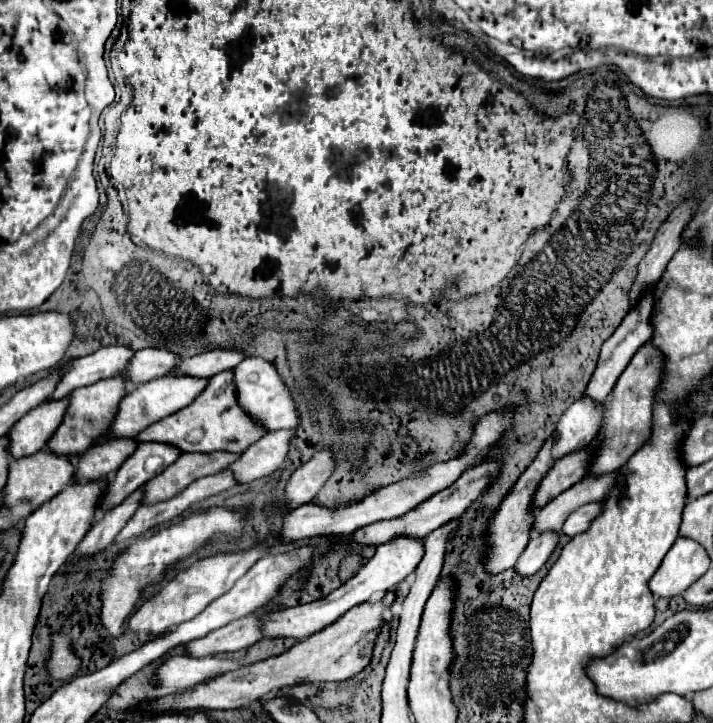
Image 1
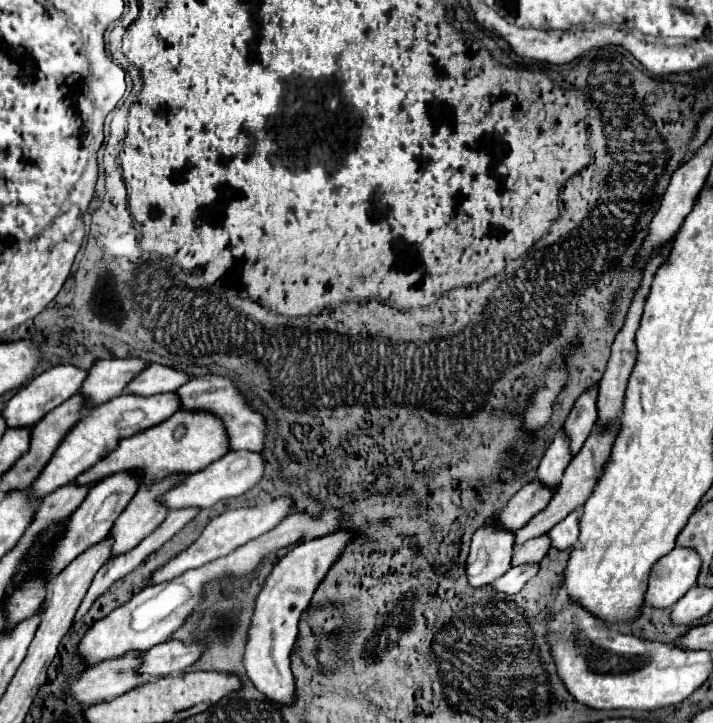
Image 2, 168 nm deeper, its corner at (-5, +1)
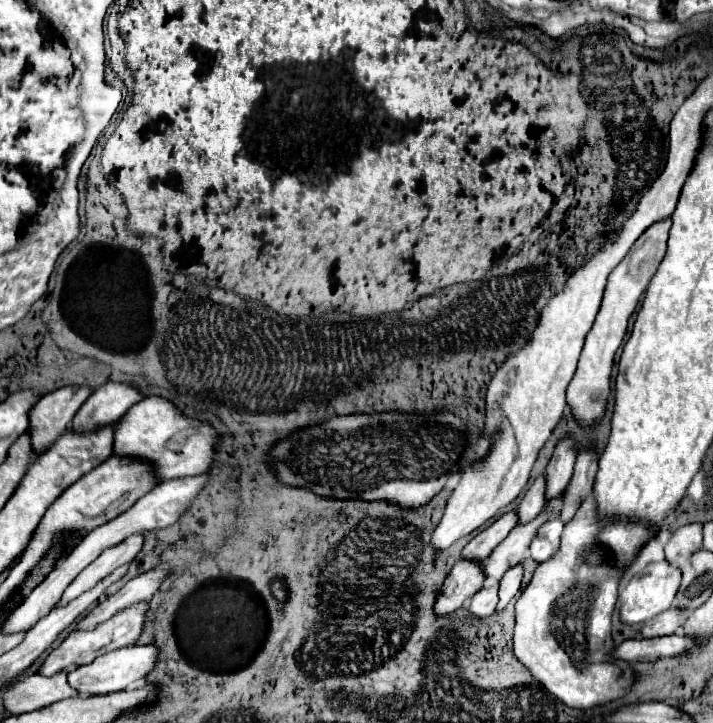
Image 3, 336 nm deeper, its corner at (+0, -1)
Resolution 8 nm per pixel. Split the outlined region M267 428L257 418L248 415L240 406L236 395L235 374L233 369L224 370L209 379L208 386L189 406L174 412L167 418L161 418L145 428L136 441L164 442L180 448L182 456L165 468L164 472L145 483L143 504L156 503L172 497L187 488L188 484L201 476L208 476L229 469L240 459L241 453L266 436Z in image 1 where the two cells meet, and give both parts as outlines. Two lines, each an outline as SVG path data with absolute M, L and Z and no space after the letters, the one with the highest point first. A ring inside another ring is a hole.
M231 369L212 376L204 392L192 404L154 422L135 437L139 443L156 441L173 444L180 448L181 453L215 451L243 453L266 434L267 428L264 424L259 423L257 418L249 416L245 408L240 406L236 395L235 374Z
M228 451L182 453L164 472L145 483L143 504L164 501L201 476L229 469L230 465L240 459L240 455L241 453Z

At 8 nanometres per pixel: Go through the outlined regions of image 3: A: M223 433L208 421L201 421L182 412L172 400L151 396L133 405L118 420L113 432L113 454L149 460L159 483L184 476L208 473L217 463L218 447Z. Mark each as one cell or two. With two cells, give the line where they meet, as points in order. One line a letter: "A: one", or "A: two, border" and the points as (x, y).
A: one

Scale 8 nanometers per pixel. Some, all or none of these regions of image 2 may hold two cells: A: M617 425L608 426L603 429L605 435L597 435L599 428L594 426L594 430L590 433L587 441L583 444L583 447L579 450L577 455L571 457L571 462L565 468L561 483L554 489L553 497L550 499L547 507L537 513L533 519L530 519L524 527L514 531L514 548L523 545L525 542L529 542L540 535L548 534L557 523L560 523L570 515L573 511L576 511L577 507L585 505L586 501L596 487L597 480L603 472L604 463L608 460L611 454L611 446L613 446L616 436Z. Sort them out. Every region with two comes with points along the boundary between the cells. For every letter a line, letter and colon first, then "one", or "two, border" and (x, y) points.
A: one

